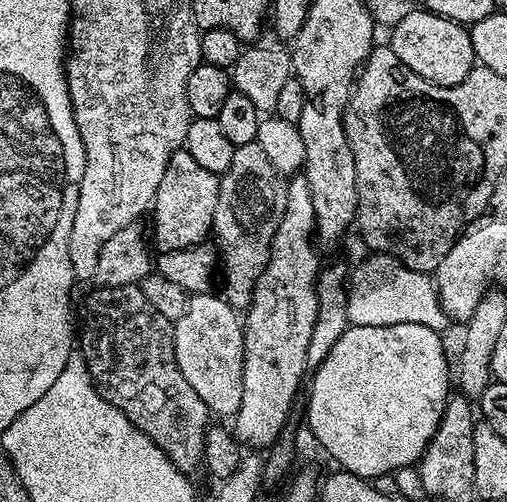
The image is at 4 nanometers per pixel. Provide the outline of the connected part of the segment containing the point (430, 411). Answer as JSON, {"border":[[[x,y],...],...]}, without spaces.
{"border":[[[358,324],[348,325],[347,330],[329,348],[329,356],[321,365],[314,367],[311,378],[311,391],[307,394],[307,426],[311,429],[311,434],[323,445],[323,450],[336,463],[336,467],[348,470],[350,474],[355,474],[359,478],[368,480],[381,476],[382,474],[394,474],[396,470],[406,466],[414,466],[418,463],[419,457],[425,452],[433,432],[437,432],[439,421],[443,415],[443,406],[447,403],[449,391],[453,386],[453,374],[447,371],[447,354],[443,351],[443,342],[440,331],[425,328],[419,324],[393,324],[392,326],[361,326]]]}

